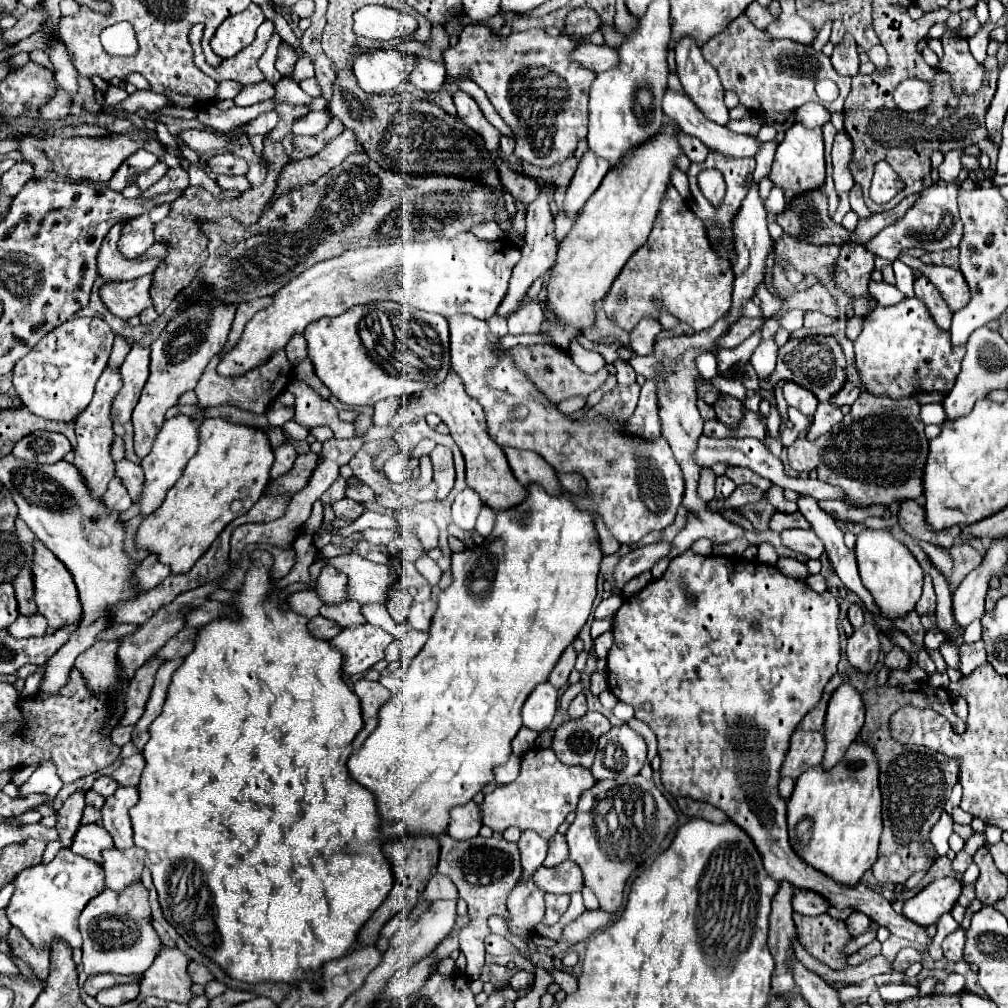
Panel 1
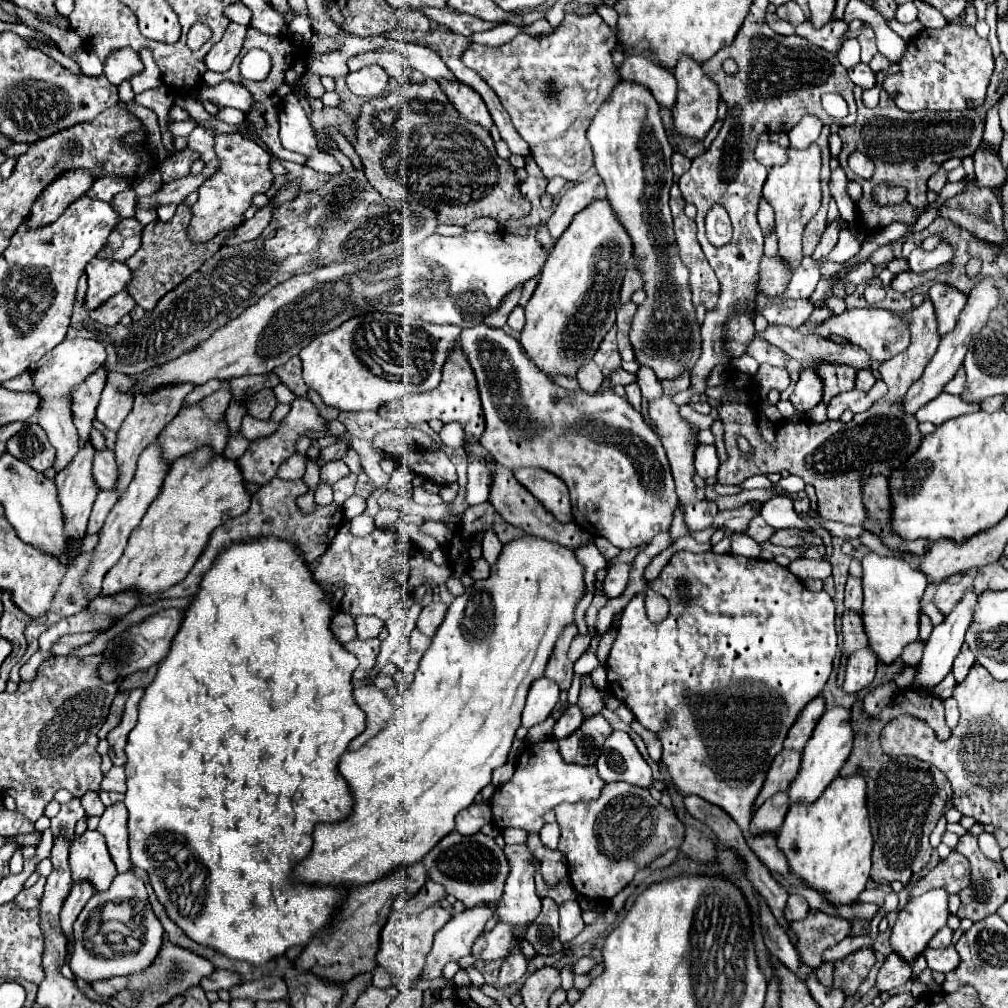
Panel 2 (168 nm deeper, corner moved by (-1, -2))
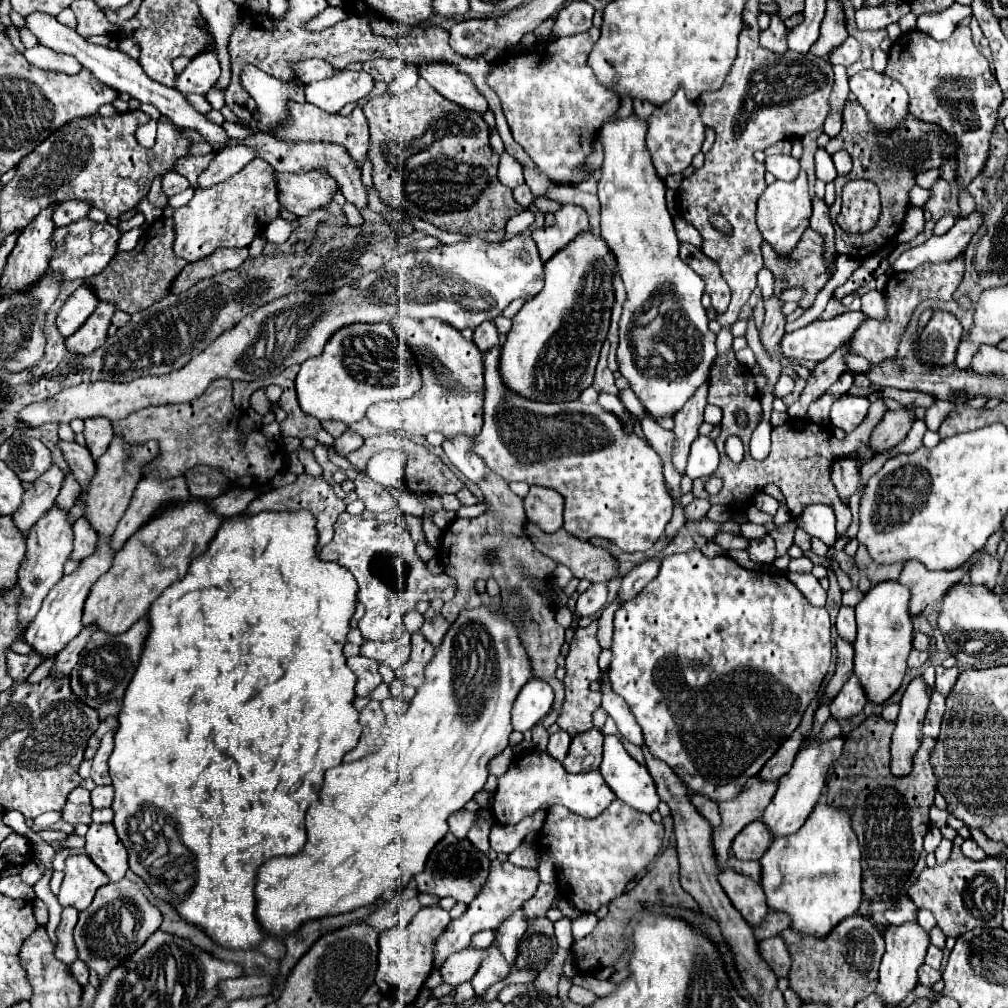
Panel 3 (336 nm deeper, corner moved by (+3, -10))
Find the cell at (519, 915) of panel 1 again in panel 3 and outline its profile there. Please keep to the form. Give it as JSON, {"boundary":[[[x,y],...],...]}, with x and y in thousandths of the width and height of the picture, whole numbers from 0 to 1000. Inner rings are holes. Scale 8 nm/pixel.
{"boundary":[[[462,940],[458,944],[450,944],[442,950],[440,958],[437,960],[438,966],[438,974],[446,976],[446,978],[454,978],[458,974],[468,972],[468,968],[472,966],[478,950],[480,950],[480,942],[468,942]]]}

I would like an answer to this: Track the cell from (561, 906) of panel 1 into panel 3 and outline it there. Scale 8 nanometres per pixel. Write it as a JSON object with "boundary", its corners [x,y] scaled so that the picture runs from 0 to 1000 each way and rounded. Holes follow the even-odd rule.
{"boundary":[[[544,911],[524,913],[522,927],[514,937],[514,948],[510,952],[512,962],[536,964],[548,952],[554,937],[550,931],[550,919]]]}

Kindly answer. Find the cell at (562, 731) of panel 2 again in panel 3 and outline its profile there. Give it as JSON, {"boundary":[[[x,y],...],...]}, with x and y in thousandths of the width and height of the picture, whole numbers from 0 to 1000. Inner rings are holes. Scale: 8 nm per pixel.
{"boundary":[[[554,724],[554,726],[548,728],[546,734],[544,734],[544,748],[546,748],[550,754],[558,756],[558,754],[562,752],[562,748],[563,748],[563,740],[565,740],[565,730],[563,730],[560,724]]]}

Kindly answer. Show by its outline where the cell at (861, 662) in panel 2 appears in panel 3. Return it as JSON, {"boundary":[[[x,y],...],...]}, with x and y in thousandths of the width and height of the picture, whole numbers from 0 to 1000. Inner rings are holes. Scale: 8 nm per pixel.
{"boundary":[[[845,671],[839,681],[833,685],[833,688],[823,698],[823,710],[829,714],[839,714],[855,706],[859,698],[859,688],[851,677],[849,671]]]}

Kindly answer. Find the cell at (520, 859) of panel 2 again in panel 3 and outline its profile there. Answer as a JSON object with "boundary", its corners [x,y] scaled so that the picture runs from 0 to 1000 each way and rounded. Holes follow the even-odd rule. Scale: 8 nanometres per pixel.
{"boundary":[[[514,903],[512,907],[508,907],[496,921],[494,921],[494,927],[492,927],[492,933],[496,937],[496,942],[498,946],[502,948],[506,960],[510,956],[510,950],[512,950],[512,940],[514,940],[514,935],[518,931],[518,927],[522,925],[522,911],[518,907],[518,903]]]}

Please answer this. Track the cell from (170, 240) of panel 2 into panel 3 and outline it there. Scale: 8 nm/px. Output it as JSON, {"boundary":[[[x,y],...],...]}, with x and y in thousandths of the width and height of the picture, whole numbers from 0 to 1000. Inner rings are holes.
{"boundary":[[[161,214],[143,228],[133,248],[117,250],[109,258],[109,264],[105,264],[105,268],[101,268],[99,272],[87,276],[85,282],[91,286],[97,298],[109,298],[121,310],[133,312],[137,308],[143,308],[145,304],[151,304],[153,300],[165,294],[165,284],[169,284],[169,278],[173,278],[179,268],[187,262],[171,250],[171,240],[173,220],[171,216]]]}

